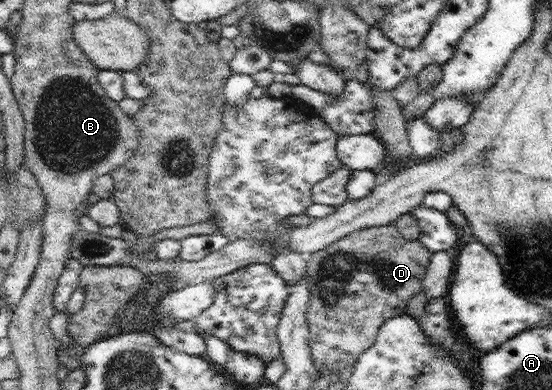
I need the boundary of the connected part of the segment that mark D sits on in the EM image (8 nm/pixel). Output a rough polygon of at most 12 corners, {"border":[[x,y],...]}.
{"border":[[392,223],[306,256],[318,373],[406,315],[432,253]]}

